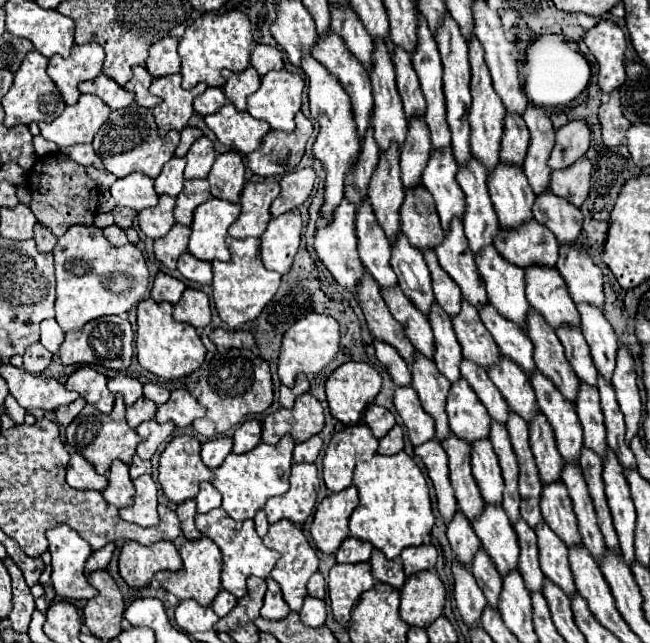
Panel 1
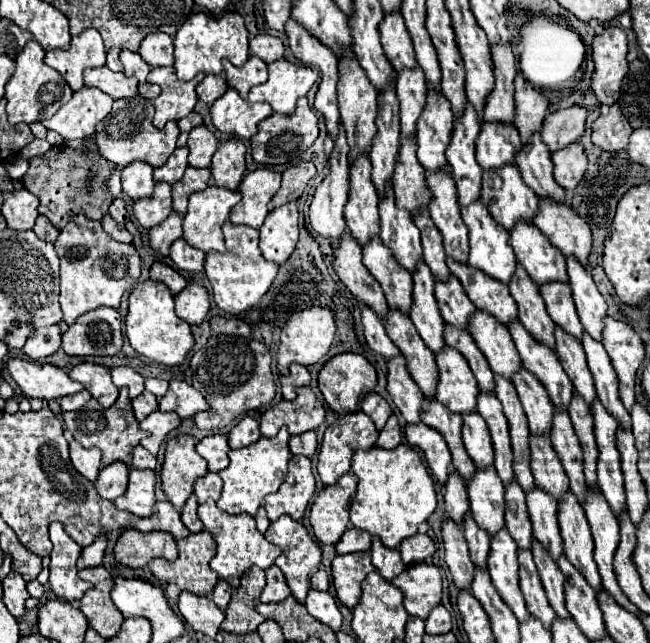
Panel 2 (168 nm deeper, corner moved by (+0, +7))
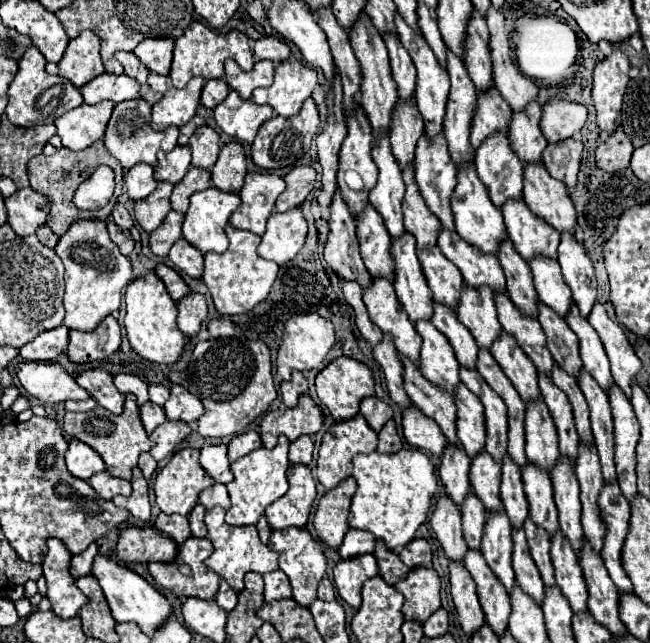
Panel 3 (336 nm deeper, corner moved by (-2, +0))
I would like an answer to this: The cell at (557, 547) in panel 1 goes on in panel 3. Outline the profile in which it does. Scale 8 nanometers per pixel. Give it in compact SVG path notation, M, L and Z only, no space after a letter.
M526 463L522 469L522 483L532 521L554 535L558 531L558 513L552 497L550 475L544 473L544 469L536 469L532 463Z

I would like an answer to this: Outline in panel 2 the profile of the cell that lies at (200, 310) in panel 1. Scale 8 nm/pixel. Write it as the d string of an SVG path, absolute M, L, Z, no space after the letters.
M188 284L176 298L176 314L188 324L200 324L210 310L208 290L200 284Z

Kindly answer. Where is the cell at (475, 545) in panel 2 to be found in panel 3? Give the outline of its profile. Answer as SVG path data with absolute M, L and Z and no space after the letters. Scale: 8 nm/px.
M472 489L468 491L460 507L462 507L460 511L462 511L464 541L470 549L480 549L480 539L482 539L482 531L486 523L486 509L482 501L472 493Z

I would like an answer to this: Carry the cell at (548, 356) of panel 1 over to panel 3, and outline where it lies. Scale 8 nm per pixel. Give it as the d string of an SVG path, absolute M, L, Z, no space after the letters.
M508 237L502 241L498 253L496 253L500 267L504 269L506 281L508 281L508 295L514 301L514 305L528 317L536 317L538 305L536 305L536 289L532 283L532 273L528 263L512 249L512 241Z

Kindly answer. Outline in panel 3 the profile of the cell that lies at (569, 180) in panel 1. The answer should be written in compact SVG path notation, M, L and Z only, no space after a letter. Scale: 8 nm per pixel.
M570 137L568 141L558 141L556 145L548 143L542 153L542 161L548 173L562 181L568 189L576 185L576 175L582 159L582 141L578 137Z

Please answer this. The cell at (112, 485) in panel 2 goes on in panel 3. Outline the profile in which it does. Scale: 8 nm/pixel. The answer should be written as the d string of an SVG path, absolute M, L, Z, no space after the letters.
M102 471L102 473L96 473L88 479L90 487L104 499L112 499L114 495L124 495L128 497L130 495L130 481L126 479L116 479L112 477L108 471Z

